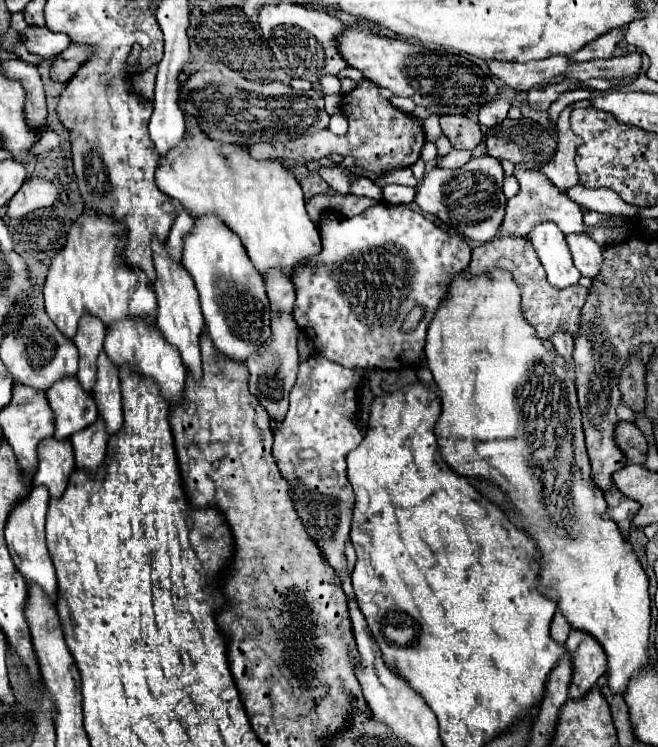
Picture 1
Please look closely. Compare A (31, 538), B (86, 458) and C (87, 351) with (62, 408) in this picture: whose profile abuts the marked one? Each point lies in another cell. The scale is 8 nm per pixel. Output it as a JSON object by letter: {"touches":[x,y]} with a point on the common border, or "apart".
{"A":"apart","B":{"touches":[83,428]},"C":{"touches":[81,385]}}

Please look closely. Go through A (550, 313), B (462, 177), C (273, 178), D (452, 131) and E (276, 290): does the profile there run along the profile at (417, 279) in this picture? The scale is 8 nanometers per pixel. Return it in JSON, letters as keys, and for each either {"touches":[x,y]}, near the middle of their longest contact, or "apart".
{"A":{"touches":[470,260]},"B":{"touches":[427,215]},"C":{"touches":[312,256]},"D":"apart","E":{"touches":[295,294]}}

